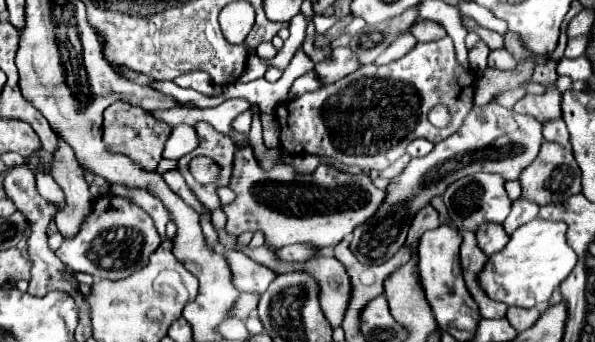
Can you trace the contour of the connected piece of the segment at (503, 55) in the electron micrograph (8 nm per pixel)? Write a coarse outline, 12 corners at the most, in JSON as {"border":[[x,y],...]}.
{"border":[[504,48],[492,50],[488,66],[512,70],[516,60]]}

